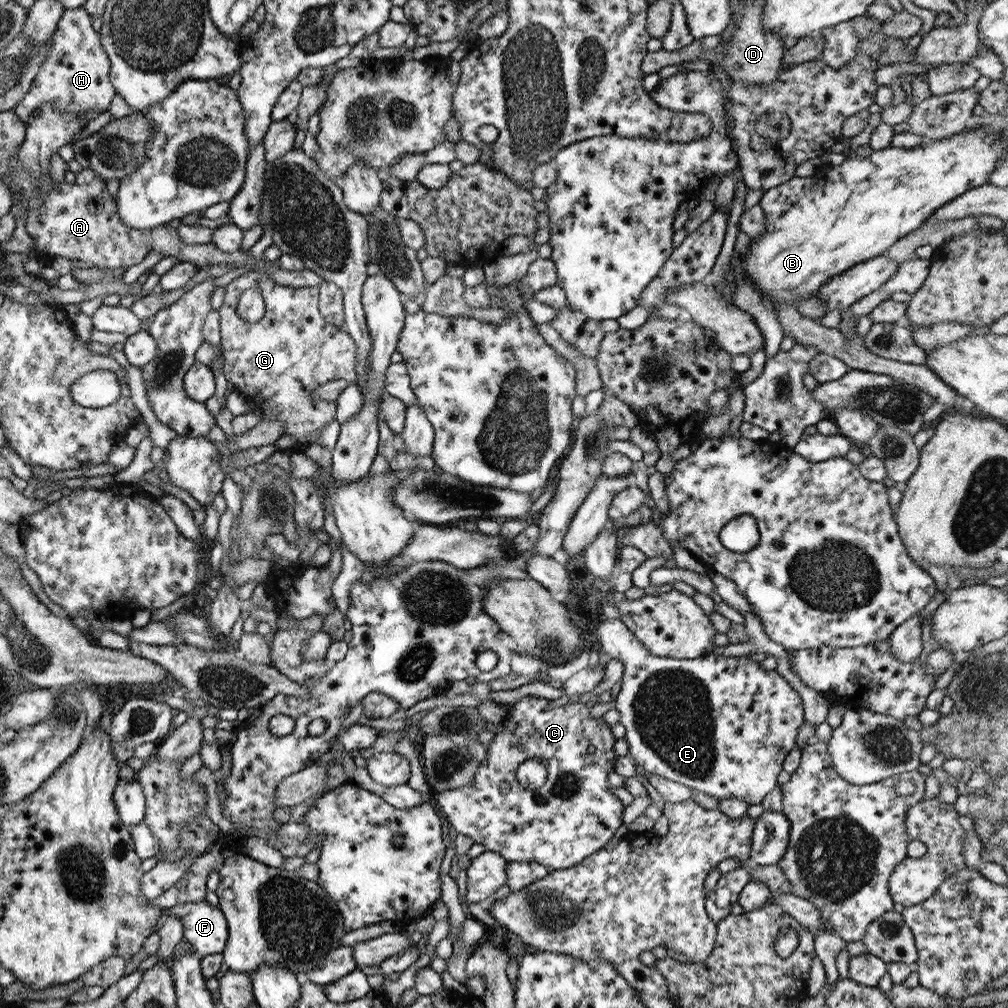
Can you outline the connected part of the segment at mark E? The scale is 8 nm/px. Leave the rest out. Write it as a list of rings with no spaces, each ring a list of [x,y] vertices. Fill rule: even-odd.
[[[599,613],[599,622],[595,625],[601,650],[623,665],[621,674],[621,689],[615,696],[614,709],[619,711],[619,723],[625,727],[625,742],[627,743],[627,758],[637,767],[643,770],[643,774],[656,775],[667,780],[683,784],[690,789],[697,790],[701,794],[708,794],[711,798],[723,800],[723,798],[737,798],[747,804],[760,804],[761,799],[769,790],[773,790],[777,784],[777,776],[782,770],[782,763],[789,751],[795,746],[795,738],[798,729],[803,722],[803,708],[799,694],[793,689],[787,680],[783,679],[775,669],[765,670],[757,661],[745,657],[723,657],[717,654],[703,654],[694,659],[670,659],[653,656],[637,639],[633,633],[617,618],[606,618]]]

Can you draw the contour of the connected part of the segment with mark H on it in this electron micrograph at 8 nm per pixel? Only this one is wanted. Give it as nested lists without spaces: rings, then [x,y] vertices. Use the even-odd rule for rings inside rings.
[[[83,8],[65,9],[60,15],[51,38],[51,49],[41,68],[37,71],[31,86],[23,100],[15,105],[15,115],[27,116],[39,108],[39,105],[53,103],[65,111],[77,111],[79,117],[85,115],[88,120],[99,115],[109,107],[115,95],[109,82],[110,60],[100,45],[98,32],[91,27],[91,20]],[[83,110],[83,111],[78,111]]]

